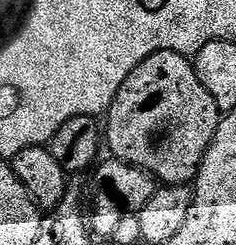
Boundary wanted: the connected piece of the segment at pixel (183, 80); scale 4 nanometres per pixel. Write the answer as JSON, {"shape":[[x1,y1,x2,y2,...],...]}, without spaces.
{"shape":[[157,51,142,61,129,79,125,79,121,91,117,91,105,114,105,145,111,148,110,156,114,160,144,169,156,182,190,186,199,173,205,151,209,151,209,143,213,143,213,135,217,135,220,116,217,103,213,103,213,95,201,87,194,64,179,53]]}

